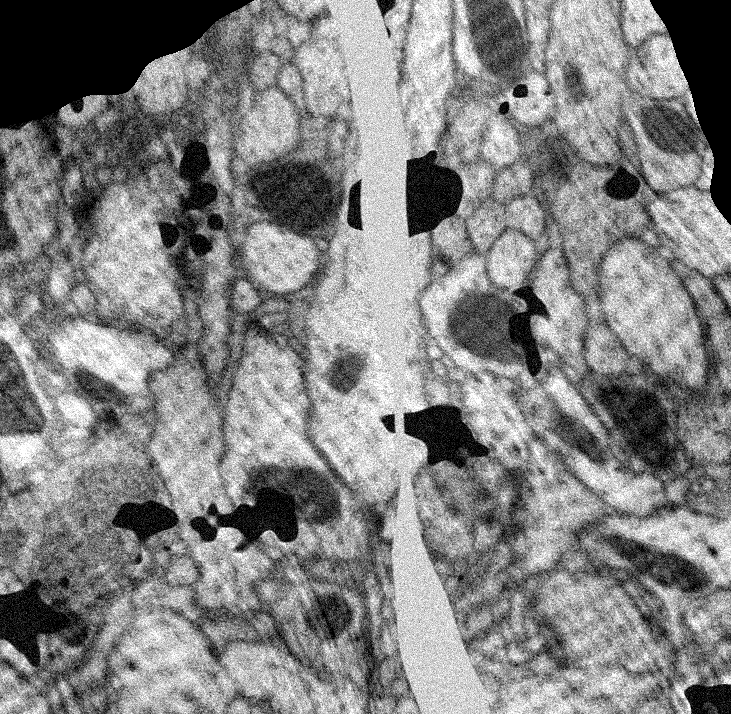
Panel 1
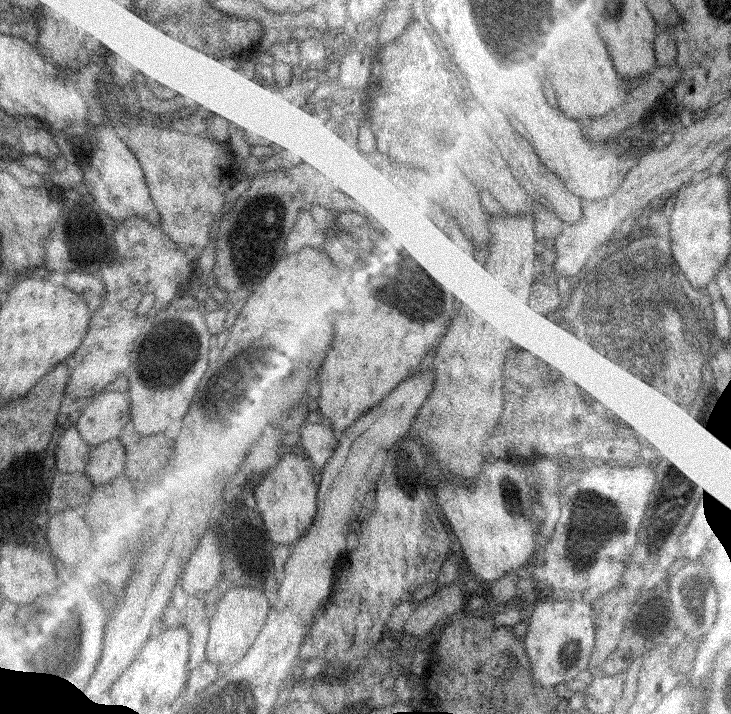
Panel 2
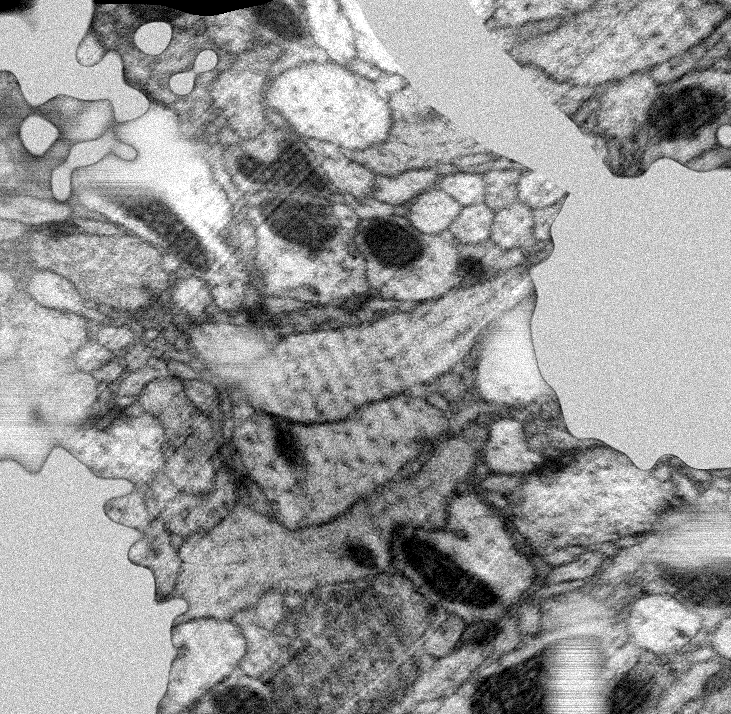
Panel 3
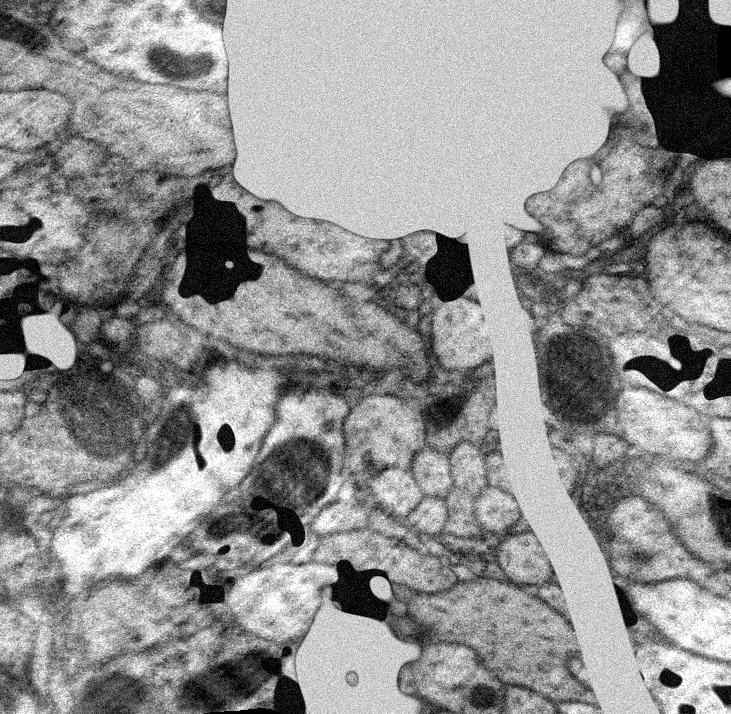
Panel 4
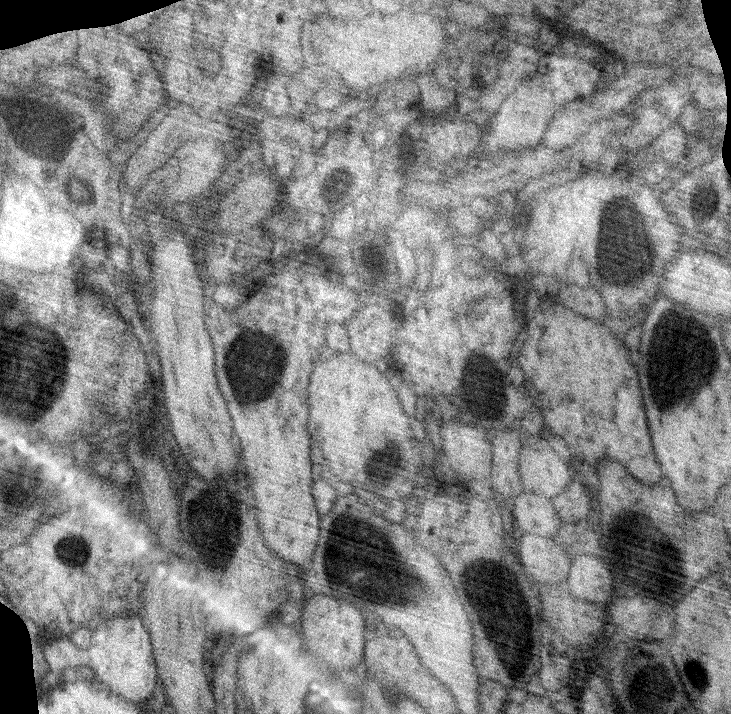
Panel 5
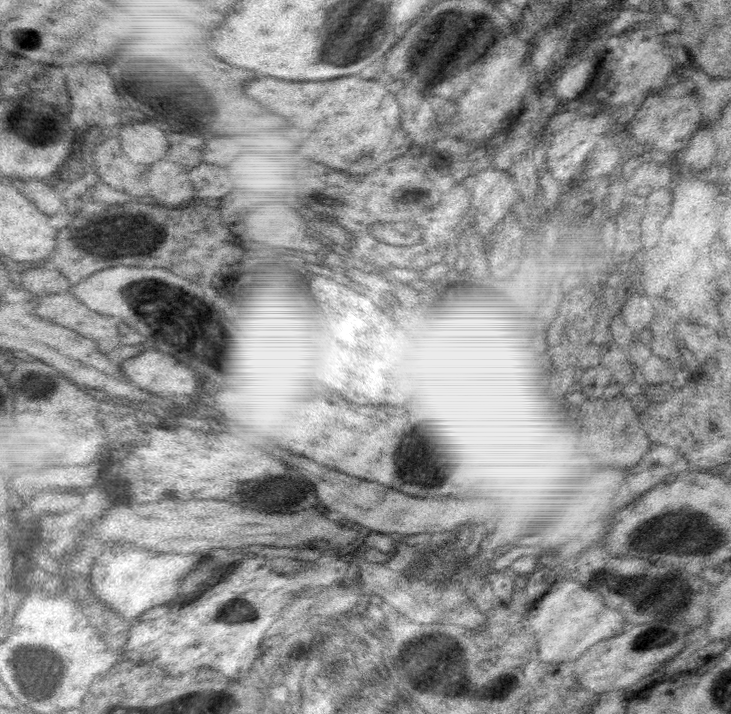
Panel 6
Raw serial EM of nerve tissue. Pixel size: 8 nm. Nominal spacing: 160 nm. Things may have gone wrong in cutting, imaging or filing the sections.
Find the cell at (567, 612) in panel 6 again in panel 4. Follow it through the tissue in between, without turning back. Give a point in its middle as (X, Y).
(24, 119)

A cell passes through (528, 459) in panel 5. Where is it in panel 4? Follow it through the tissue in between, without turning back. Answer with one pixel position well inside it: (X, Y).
(399, 492)

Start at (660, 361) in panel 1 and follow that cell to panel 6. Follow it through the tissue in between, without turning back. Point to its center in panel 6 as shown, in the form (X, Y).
(348, 125)

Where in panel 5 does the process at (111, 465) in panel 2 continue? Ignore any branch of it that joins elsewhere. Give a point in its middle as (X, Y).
(534, 513)

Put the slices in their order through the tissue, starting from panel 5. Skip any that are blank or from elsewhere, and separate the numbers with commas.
5, 6, 2, 1, 3, 4

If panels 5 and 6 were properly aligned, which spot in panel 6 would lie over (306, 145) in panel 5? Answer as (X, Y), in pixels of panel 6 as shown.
(608, 344)

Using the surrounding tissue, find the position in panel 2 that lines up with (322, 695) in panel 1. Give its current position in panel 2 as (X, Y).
(469, 65)

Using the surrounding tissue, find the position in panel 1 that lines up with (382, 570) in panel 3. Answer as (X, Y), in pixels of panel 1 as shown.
(166, 452)

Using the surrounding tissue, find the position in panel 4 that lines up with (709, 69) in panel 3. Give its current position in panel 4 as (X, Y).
(653, 592)

